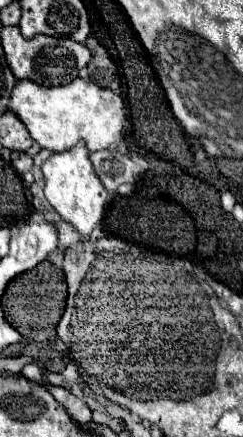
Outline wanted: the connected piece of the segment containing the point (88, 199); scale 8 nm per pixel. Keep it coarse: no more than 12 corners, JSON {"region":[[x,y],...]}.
{"region":[[85,144],[45,160],[45,198],[83,238],[109,194]]}

